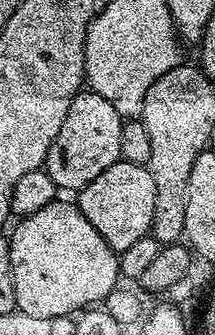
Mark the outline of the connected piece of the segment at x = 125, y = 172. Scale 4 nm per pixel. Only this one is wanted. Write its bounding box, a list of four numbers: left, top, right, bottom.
[77,161,156,253]

